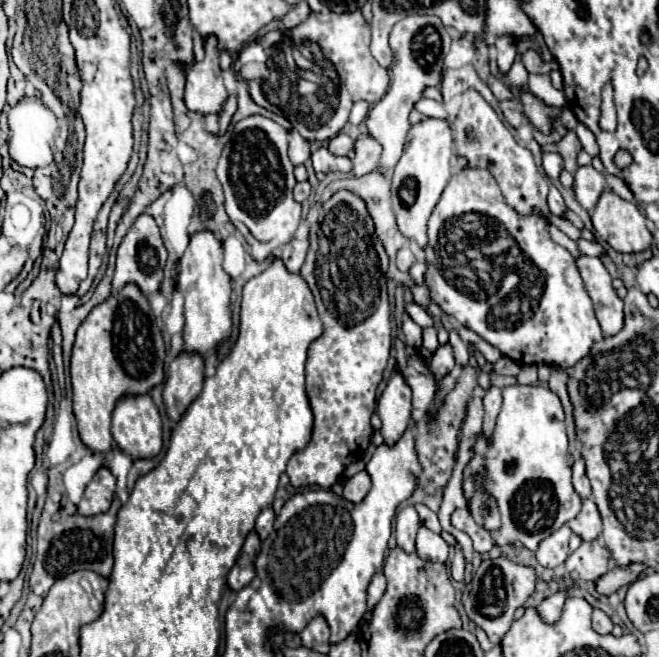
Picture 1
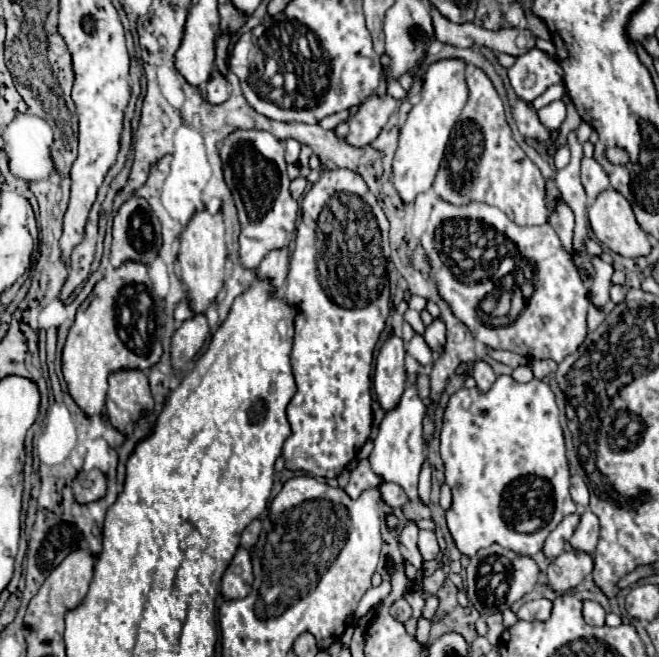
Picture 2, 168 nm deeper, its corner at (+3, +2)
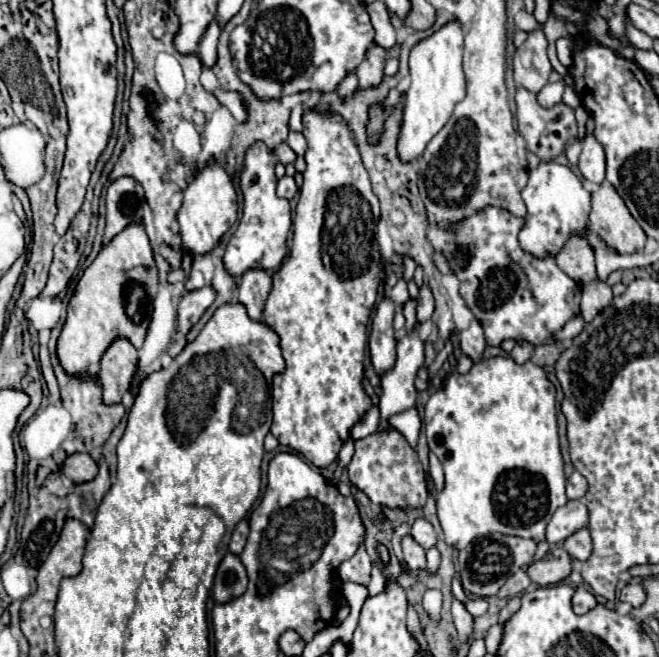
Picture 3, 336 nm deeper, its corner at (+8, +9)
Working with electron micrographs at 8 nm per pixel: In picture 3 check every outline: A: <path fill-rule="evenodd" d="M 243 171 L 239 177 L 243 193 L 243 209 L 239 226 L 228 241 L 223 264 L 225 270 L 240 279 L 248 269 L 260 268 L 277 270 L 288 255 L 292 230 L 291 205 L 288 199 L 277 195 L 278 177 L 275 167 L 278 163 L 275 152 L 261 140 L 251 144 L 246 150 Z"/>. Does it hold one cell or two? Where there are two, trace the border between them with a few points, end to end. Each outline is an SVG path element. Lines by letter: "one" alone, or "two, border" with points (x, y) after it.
A: one

